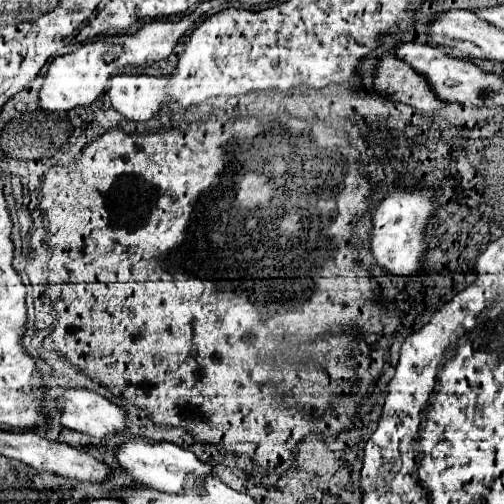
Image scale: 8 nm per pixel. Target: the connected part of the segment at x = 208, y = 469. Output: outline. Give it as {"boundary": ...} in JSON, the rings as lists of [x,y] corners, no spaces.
{"boundary":[[[132,439],[126,445],[118,447],[116,459],[118,459],[120,467],[124,467],[136,481],[140,481],[152,489],[164,491],[164,493],[184,493],[188,475],[194,475],[196,479],[214,475],[212,465],[200,461],[192,451],[172,445],[172,443],[154,443],[148,439]]]}

